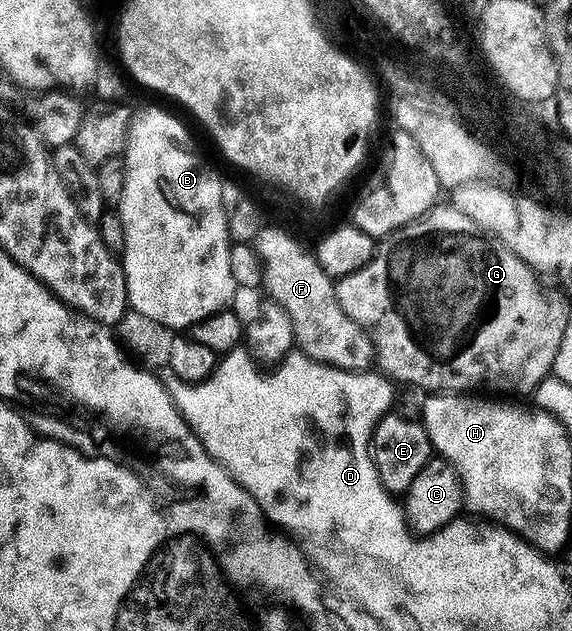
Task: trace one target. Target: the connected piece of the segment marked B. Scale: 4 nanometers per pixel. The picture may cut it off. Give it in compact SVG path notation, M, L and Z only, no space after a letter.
M145 108L133 117L133 123L129 125L129 142L125 146L123 161L125 160L125 185L121 188L121 208L119 215L123 224L123 232L126 235L126 246L123 253L123 267L127 278L127 294L129 306L134 313L158 323L159 326L181 334L184 330L191 330L199 322L211 318L215 314L226 311L229 304L239 295L239 289L235 282L235 274L231 274L231 250L233 244L229 239L229 227L227 226L227 214L223 206L223 186L226 181L207 161L201 157L197 144L193 141L191 133L185 129L185 124L177 116L164 112L161 108Z

